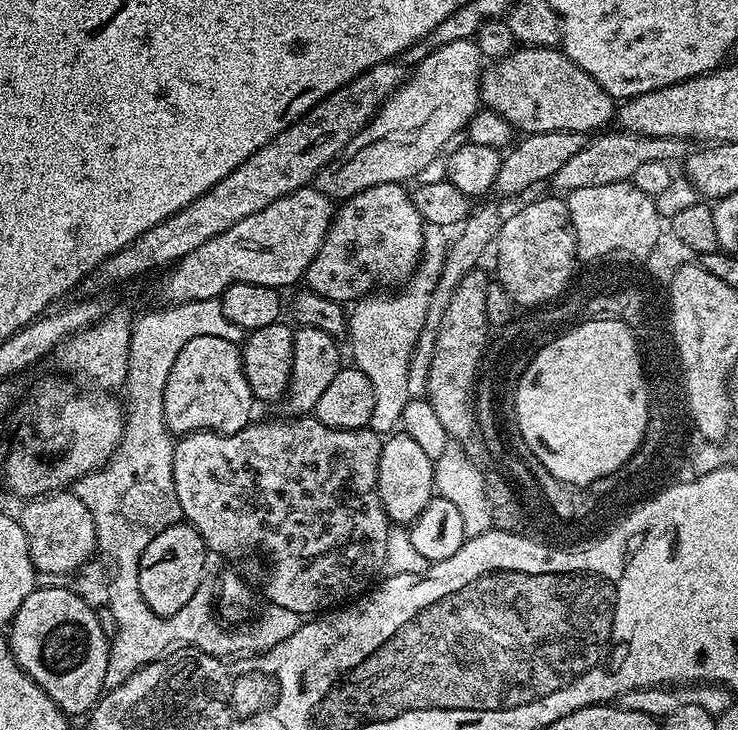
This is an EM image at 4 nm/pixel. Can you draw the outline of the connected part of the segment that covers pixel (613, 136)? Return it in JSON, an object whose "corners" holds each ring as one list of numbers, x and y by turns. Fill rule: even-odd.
{"corners":[[623,130,605,131,596,134,585,143,578,154,566,158,550,181,551,187,560,194,578,190,582,186,606,186,610,182,631,181,635,172,643,170,647,164,660,164,663,160,683,161,690,151,689,141,674,138,650,138,642,134,634,134],[604,135,605,136,600,136],[593,139,593,140,592,140]]}

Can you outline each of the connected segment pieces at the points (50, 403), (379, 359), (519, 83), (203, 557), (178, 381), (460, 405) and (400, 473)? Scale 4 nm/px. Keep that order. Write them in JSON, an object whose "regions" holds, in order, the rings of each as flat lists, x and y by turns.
{"regions":[[[48,380,41,386,40,392,36,392,28,400,28,405,24,408,24,413,20,416,20,421,16,424,16,437,12,440,12,449,8,452,8,457,4,460,4,480,8,483,8,488,16,496,24,496,23,498,35,498,38,496,46,496,49,492,59,492,67,489,69,486,75,485,77,480,82,479,87,472,99,472,108,460,114,454,114,450,120,444,120,439,124,433,124,414,125,409,116,400,111,400,111,395,96,394,100,396,68,396,56,408,56,384,52,380]],[[425,227,420,262,407,283,399,290,385,291,388,292,385,296,380,290,362,296,351,305,347,313,346,337,348,336,349,342,352,343,351,363,360,368,362,374,370,378,370,386,374,386,376,405,368,423,373,432,388,434,393,431,392,424,400,424,400,396,402,397,407,390,411,354,424,329,430,296,438,283,439,275,442,274,449,243,450,236,445,229]],[[520,46,506,58,489,63,480,77,480,103,483,107,497,112,502,118,506,118,506,122,510,122,513,129,524,134,529,132,592,134,603,129,605,127,603,124,607,120,611,121,614,116,612,96,606,94,606,90,602,90,602,86,598,86,598,82,594,82,594,78,586,74,586,70,570,62,570,58,565,56,559,47,525,48]],[[187,522,171,524,150,546,144,548,138,566,138,590,156,616,173,616,185,611,191,605,196,591,205,583,204,563,210,559,208,547,202,534]],[[199,336,182,346,178,358,174,358,164,391,164,413,169,432,238,434,238,430,248,427,253,419,254,397,250,382,244,377,240,349,241,345,235,340,213,336]],[[480,266,470,270,458,283,434,342,434,360,430,365,426,399,434,413,438,414,447,435,463,436,466,434,465,427,472,425,472,400,468,396,468,388,472,388,472,368,477,368,476,356,480,356,482,336,490,327,486,318,486,290,490,276,483,270]],[[403,430,389,435,383,441,378,462,378,498,393,525,410,526,416,521,418,514,426,510,426,502,430,502,434,495,432,468,434,461]]]}

